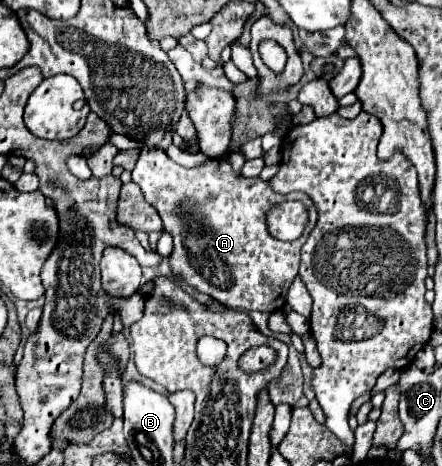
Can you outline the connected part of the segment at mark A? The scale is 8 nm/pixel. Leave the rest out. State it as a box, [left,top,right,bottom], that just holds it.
[132,150,316,312]

